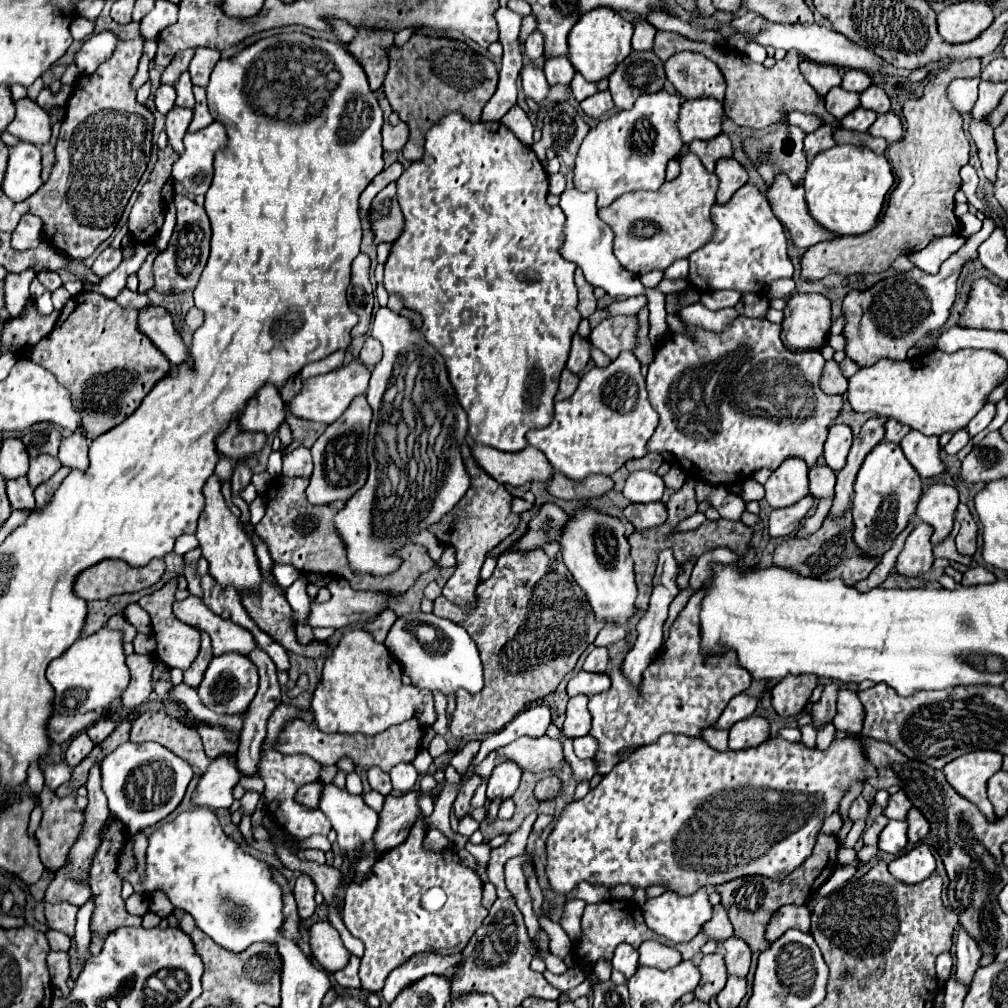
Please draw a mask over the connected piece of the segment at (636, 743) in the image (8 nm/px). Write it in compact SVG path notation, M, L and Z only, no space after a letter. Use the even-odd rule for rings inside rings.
M698 590L678 614L658 658L644 670L640 686L632 686L622 672L622 664L616 664L606 672L612 686L590 698L588 710L592 716L592 728L588 734L598 740L594 762L600 776L606 776L620 762L622 752L652 744L666 732L702 736L704 728L716 724L728 702L750 686L752 678L748 672L736 668L732 660L722 660L720 668L708 668L708 664L704 664L704 656L700 656L698 620L702 596L702 590Z

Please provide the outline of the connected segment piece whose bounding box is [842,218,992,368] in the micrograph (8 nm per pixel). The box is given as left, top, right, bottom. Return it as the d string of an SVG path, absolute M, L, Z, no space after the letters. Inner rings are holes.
M986 218L982 230L966 238L966 244L958 252L954 252L936 274L926 274L914 268L910 272L890 276L890 280L882 280L870 290L850 292L842 304L842 314L846 320L842 330L842 336L846 338L844 354L860 368L872 366L882 358L906 360L906 352L910 346L944 326L956 300L956 280L960 276L960 270L970 260L978 258L976 248L986 240L986 236L990 236L990 232L992 220Z

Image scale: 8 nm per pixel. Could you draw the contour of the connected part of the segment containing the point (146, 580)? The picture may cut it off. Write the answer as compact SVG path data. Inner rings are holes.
M102 560L76 578L76 594L86 602L92 602L116 594L138 592L160 582L164 570L166 564L162 560L152 560L152 564L144 568L132 568L122 560Z

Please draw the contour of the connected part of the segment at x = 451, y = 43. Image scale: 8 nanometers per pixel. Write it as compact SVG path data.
M416 32L404 46L390 46L388 60L390 70L382 86L392 110L410 128L408 142L402 148L404 158L410 162L420 160L426 132L448 112L462 112L470 122L480 122L482 108L498 84L496 64L458 40L430 38Z

